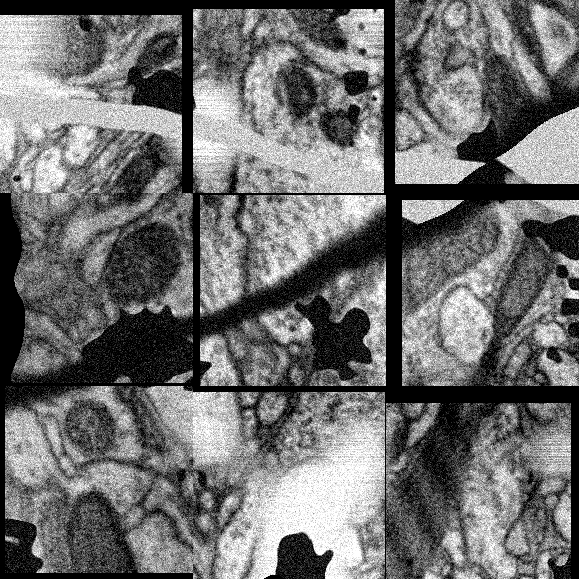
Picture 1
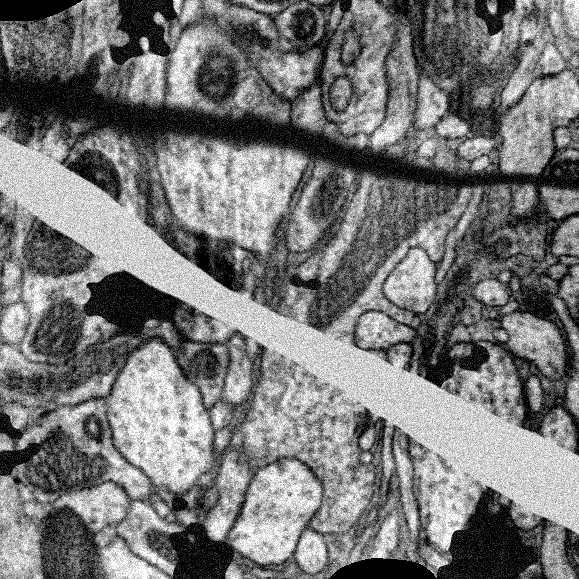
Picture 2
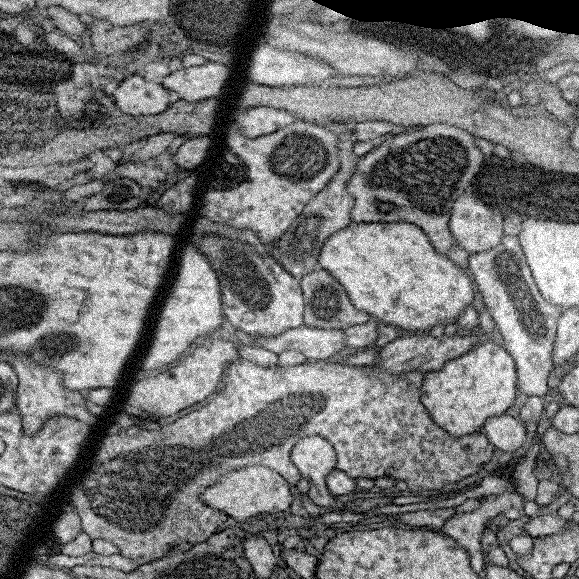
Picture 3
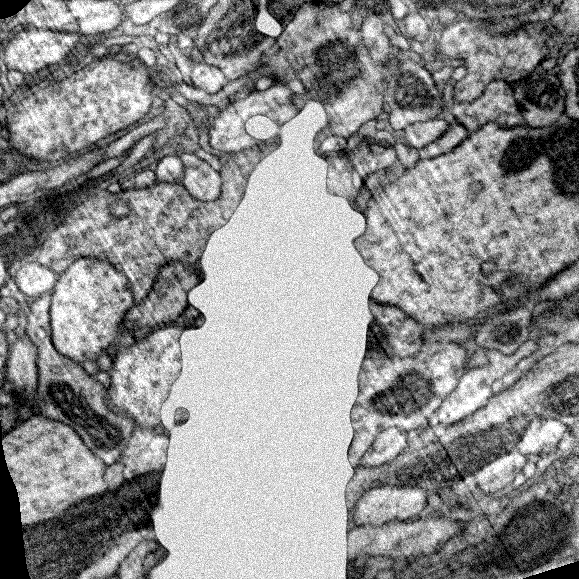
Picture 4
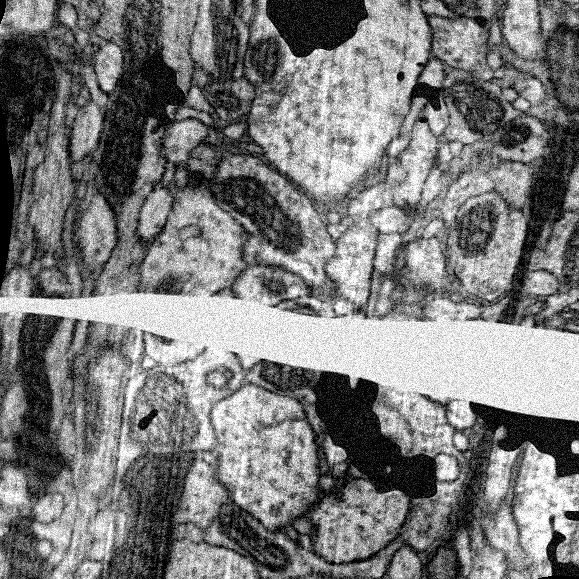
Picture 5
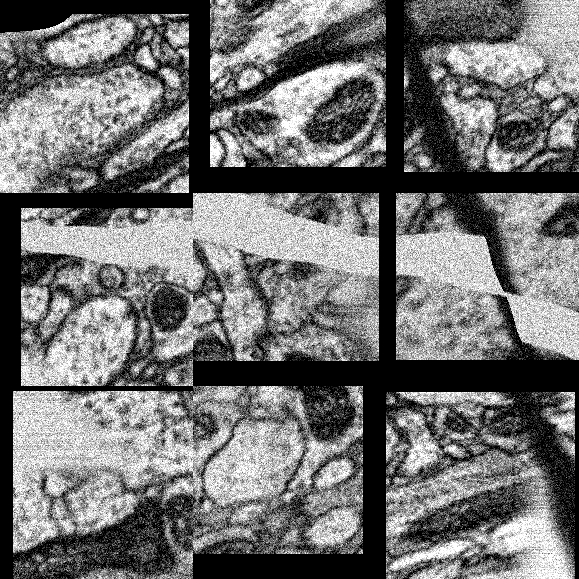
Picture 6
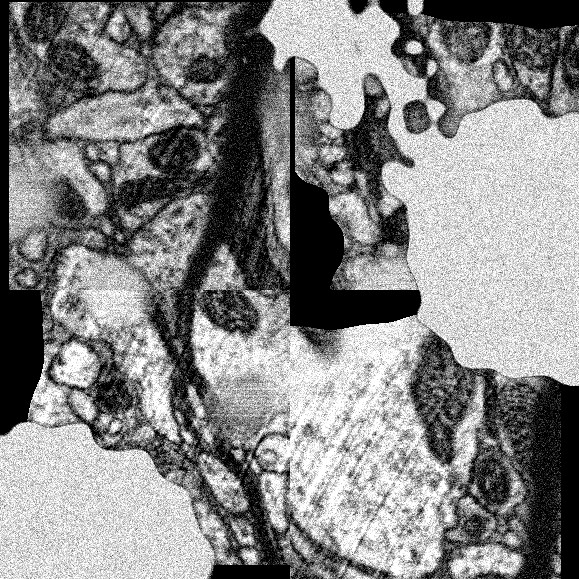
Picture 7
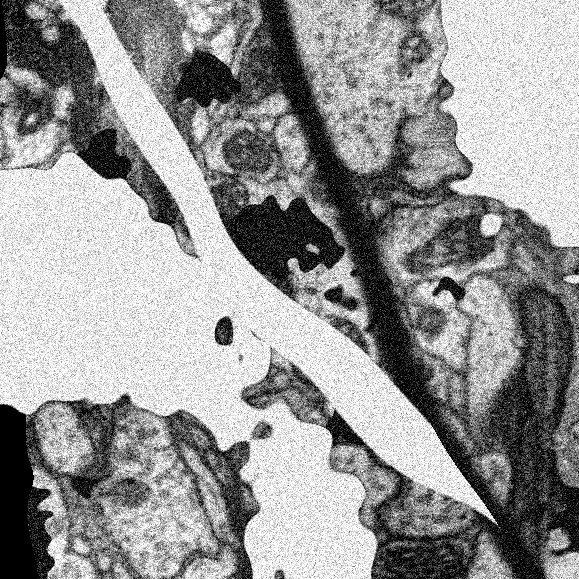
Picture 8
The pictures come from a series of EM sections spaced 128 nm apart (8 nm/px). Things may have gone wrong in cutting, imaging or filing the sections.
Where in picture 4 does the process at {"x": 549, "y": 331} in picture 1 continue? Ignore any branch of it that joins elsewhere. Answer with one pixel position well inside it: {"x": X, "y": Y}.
{"x": 211, "y": 80}

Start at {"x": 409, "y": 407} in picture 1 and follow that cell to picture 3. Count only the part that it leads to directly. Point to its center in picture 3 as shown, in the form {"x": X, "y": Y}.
{"x": 314, "y": 456}

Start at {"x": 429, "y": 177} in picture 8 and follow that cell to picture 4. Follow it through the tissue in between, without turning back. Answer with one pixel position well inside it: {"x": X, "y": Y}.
{"x": 473, "y": 389}

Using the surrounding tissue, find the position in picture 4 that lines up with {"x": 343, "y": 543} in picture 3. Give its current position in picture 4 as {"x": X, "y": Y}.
{"x": 133, "y": 112}

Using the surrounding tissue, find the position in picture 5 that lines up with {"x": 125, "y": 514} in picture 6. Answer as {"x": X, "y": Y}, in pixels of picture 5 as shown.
{"x": 184, "y": 475}

